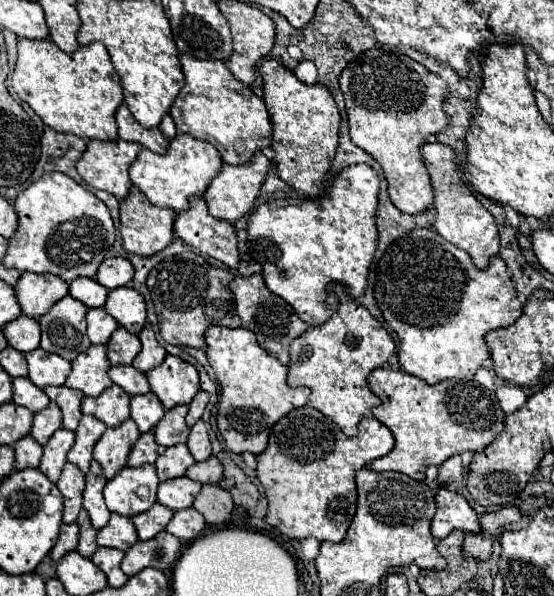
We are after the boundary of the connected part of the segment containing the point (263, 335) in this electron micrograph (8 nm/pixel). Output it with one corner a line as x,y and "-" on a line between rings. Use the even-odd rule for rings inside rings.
262,275
234,277
234,281
230,283
230,289
232,289
234,299
236,299
236,309
238,309
238,315
242,319
242,327
250,329
256,335
262,349
266,349
270,355
278,357
284,365
288,365
290,363
288,347
290,347
292,339
300,337
302,331
308,329
308,325
296,315
296,311
292,309
290,303
286,303
284,299
280,299
278,295
268,291

